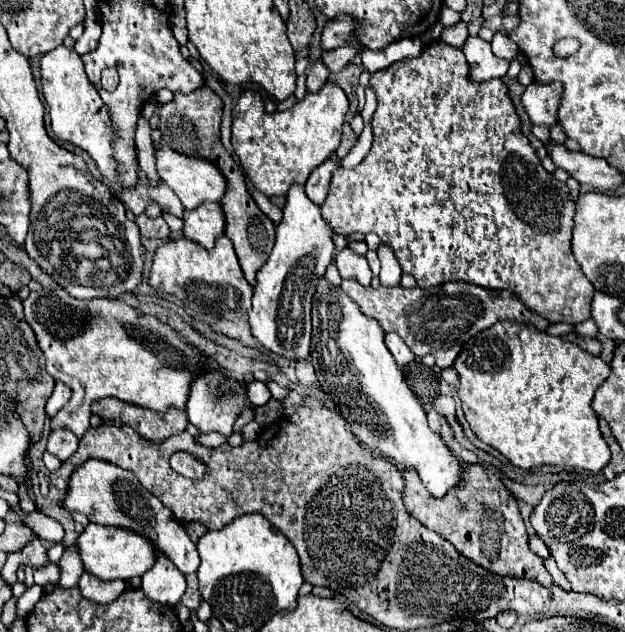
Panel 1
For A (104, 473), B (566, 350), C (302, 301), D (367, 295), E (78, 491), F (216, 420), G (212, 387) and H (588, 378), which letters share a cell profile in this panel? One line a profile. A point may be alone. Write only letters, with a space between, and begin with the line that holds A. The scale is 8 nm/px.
A E
B H
C
D
F G

